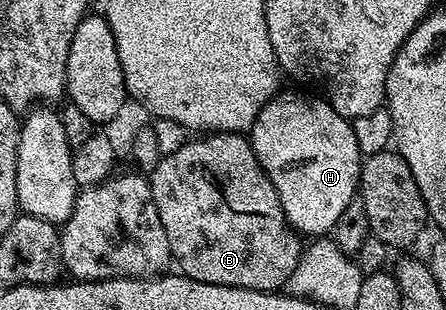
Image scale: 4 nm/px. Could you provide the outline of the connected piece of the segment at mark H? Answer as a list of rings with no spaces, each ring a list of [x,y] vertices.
[[[284,89],[273,95],[270,102],[258,113],[250,138],[262,169],[270,177],[278,193],[288,226],[304,237],[324,237],[331,232],[338,217],[342,217],[342,209],[346,209],[346,205],[357,198],[362,156],[358,141],[354,141],[351,122],[342,118],[326,100],[300,91]]]

